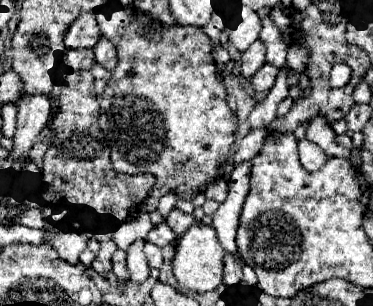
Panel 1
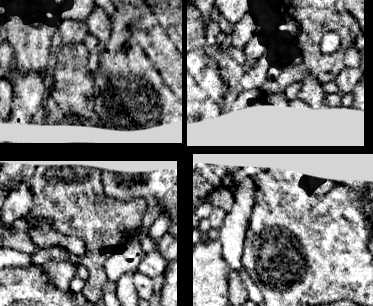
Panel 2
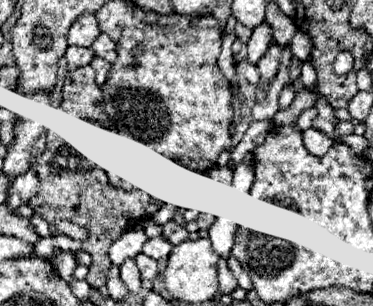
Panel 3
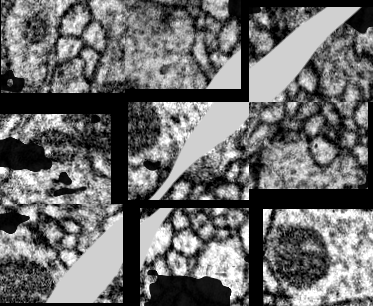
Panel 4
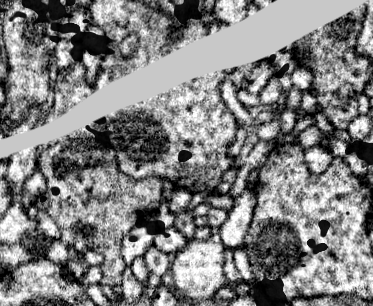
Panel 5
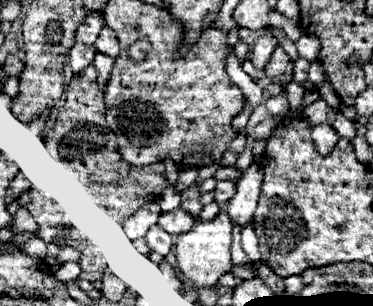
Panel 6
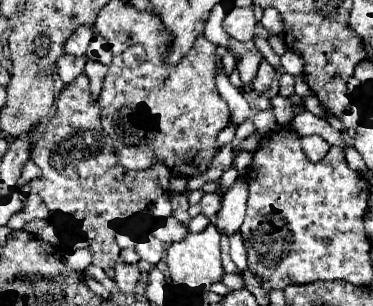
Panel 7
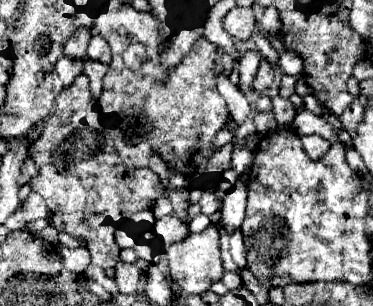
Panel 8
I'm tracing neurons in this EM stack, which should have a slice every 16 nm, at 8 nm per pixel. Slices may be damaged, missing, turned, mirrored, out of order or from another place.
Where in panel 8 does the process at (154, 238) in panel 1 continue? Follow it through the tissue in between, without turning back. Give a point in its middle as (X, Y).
(170, 229)

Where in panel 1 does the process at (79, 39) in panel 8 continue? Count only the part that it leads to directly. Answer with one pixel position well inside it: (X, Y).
(85, 35)

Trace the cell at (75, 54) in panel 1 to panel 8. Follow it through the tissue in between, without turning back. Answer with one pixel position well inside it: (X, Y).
(68, 69)

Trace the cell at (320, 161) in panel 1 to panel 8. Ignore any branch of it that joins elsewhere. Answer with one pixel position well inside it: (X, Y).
(316, 146)

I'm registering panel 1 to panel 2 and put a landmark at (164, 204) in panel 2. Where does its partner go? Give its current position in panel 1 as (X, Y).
(174, 180)

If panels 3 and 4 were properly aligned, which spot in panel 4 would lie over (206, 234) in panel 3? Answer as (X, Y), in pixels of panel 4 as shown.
(236, 233)

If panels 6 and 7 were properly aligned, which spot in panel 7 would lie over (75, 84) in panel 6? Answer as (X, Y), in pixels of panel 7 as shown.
(66, 93)

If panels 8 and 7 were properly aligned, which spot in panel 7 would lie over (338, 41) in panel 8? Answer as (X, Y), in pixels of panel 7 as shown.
(338, 41)

